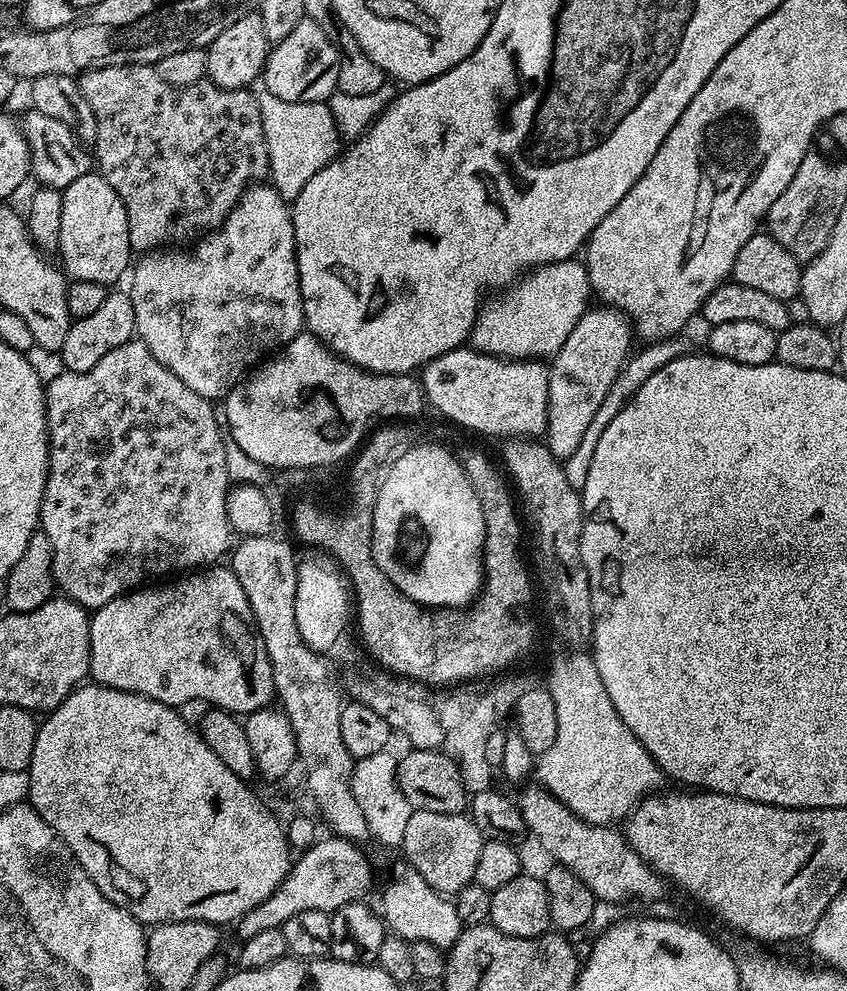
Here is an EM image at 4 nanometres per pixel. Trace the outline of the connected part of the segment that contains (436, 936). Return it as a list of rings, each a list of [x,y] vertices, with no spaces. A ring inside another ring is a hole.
[[[399,863],[393,866],[392,877],[389,878],[388,885],[384,888],[384,897],[380,900],[384,907],[382,919],[387,931],[409,942],[430,942],[430,946],[451,950],[462,931],[455,903],[447,895],[433,890],[426,878],[422,878],[422,874],[418,874],[418,870],[414,870],[411,864]]]

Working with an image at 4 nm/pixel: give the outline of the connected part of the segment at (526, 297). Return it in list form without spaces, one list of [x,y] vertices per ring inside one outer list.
[[[573,258],[559,260],[553,264],[542,264],[521,276],[503,294],[492,298],[497,298],[497,300],[489,299],[479,309],[470,337],[471,347],[475,348],[477,352],[486,352],[490,356],[498,356],[505,360],[551,358],[562,346],[562,342],[566,342],[566,338],[570,338],[570,330],[574,330],[576,323],[588,311],[593,296],[588,267],[579,259]]]

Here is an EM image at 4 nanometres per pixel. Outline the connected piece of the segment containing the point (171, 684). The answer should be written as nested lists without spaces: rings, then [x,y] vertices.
[[[212,566],[205,572],[198,570],[163,584],[166,585],[156,586],[154,588],[148,588],[152,586],[144,586],[135,589],[129,593],[125,593],[123,596],[112,599],[110,602],[103,604],[102,607],[93,611],[89,619],[91,626],[91,662],[89,664],[89,675],[91,679],[95,683],[108,685],[112,689],[142,694],[144,697],[154,698],[156,701],[175,708],[182,707],[182,704],[200,700],[208,703],[208,706],[221,708],[225,712],[230,712],[233,715],[245,716],[252,712],[257,712],[262,708],[269,707],[275,697],[273,670],[270,666],[269,656],[266,654],[265,643],[262,642],[261,634],[257,630],[256,623],[253,620],[253,612],[250,610],[249,599],[246,598],[246,592],[242,589],[242,584],[237,576],[233,574],[231,567]]]

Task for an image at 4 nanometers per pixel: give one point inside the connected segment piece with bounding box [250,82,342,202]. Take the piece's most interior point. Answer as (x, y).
(301, 137)

